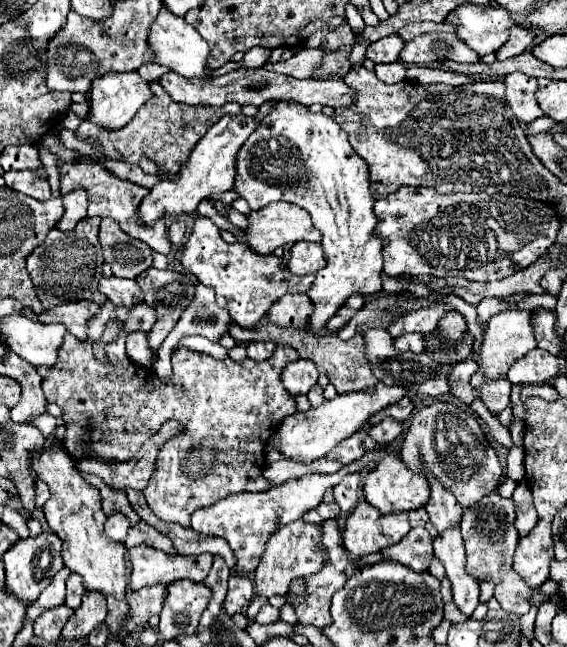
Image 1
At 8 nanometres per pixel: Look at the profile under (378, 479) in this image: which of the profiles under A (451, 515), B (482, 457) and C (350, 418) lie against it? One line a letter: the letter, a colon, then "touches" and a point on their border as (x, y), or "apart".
A: touches (429, 487)
B: touches (408, 465)
C: apart

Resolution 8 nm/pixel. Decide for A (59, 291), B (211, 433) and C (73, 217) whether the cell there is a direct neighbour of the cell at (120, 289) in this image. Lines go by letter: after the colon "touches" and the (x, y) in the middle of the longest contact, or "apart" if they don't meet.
A: touches (100, 290)
B: touches (122, 305)
C: apart

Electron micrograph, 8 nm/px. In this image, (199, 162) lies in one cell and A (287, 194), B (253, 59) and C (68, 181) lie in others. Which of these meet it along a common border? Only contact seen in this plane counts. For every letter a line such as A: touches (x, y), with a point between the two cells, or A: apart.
A: touches (238, 153)
B: apart
C: touches (138, 217)

